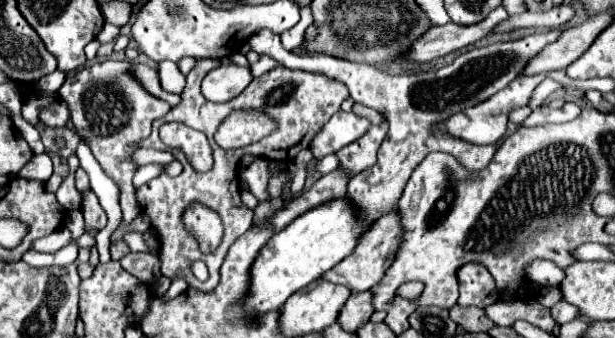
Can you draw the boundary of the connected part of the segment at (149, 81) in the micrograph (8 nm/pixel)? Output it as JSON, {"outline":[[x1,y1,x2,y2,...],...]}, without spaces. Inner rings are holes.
{"outline":[[134,64,134,76,142,82,142,86,144,86,152,96,156,96,156,98,160,98,160,100,166,100,166,102,172,104,172,106,176,106,176,104,180,102,180,96,168,94,166,90,162,90,156,68,150,68,150,66,144,66,144,64]]}

